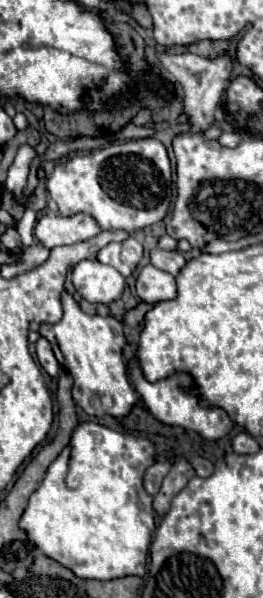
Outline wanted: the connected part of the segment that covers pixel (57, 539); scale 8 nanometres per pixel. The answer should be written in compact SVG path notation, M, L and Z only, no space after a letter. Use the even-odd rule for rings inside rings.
M96 422L78 425L70 440L70 460L66 486L56 488L56 470L44 478L44 484L30 496L28 506L22 514L20 526L28 532L28 538L36 548L40 548L48 558L70 568L80 578L94 580L114 580L122 576L144 576L148 548L154 532L154 510L152 496L144 492L144 472L152 464L156 452L146 438L136 438L112 430Z

